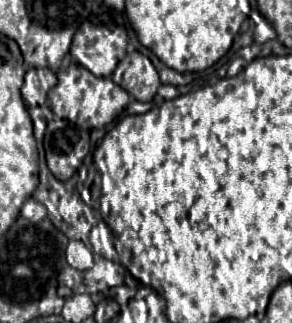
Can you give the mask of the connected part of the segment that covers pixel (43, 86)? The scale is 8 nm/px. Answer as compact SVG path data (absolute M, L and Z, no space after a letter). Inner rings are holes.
M34 68L27 71L21 89L23 100L28 107L43 105L47 95L57 83L57 74L49 68Z

